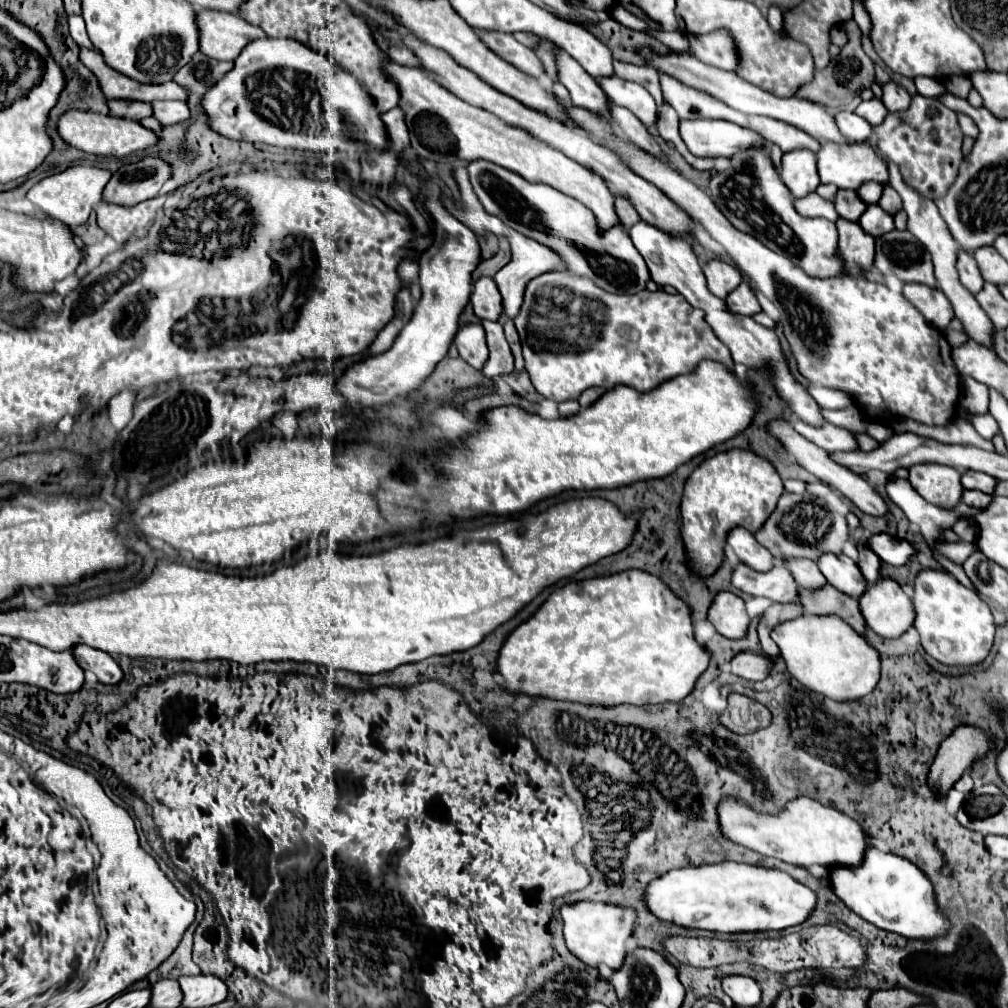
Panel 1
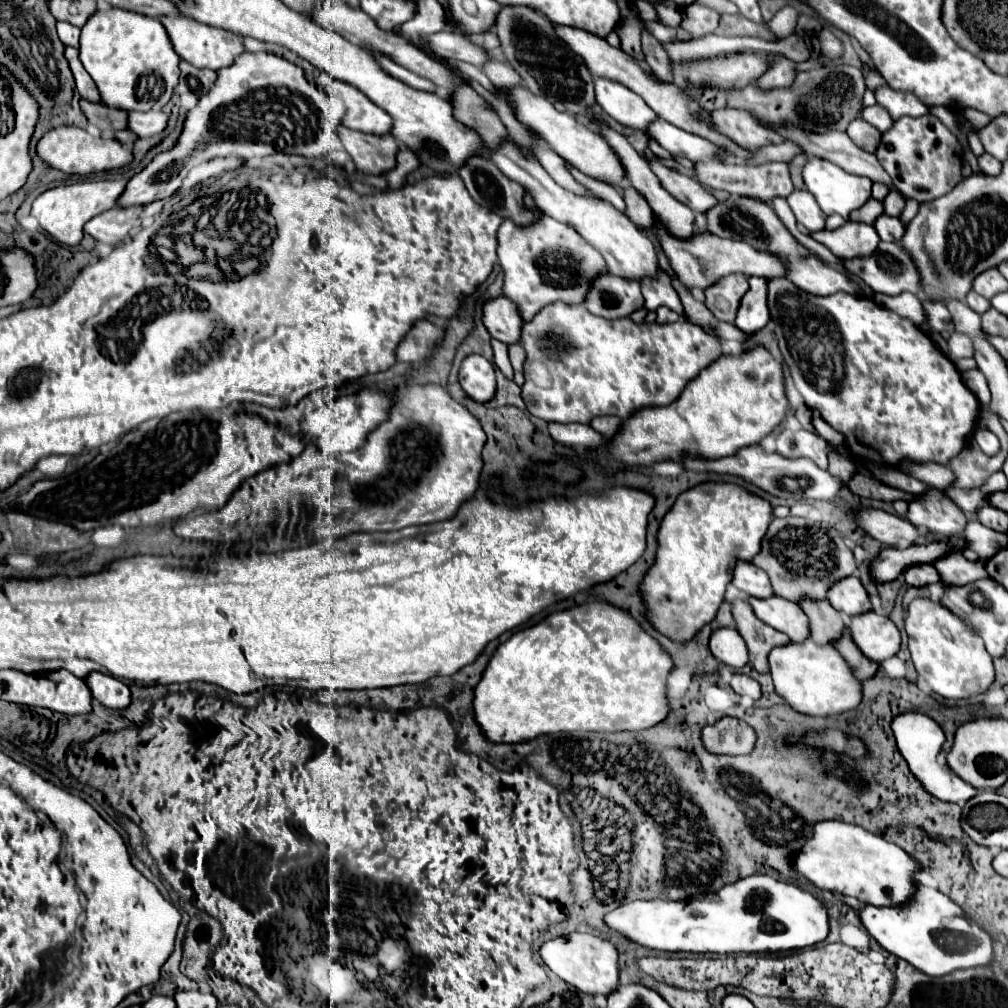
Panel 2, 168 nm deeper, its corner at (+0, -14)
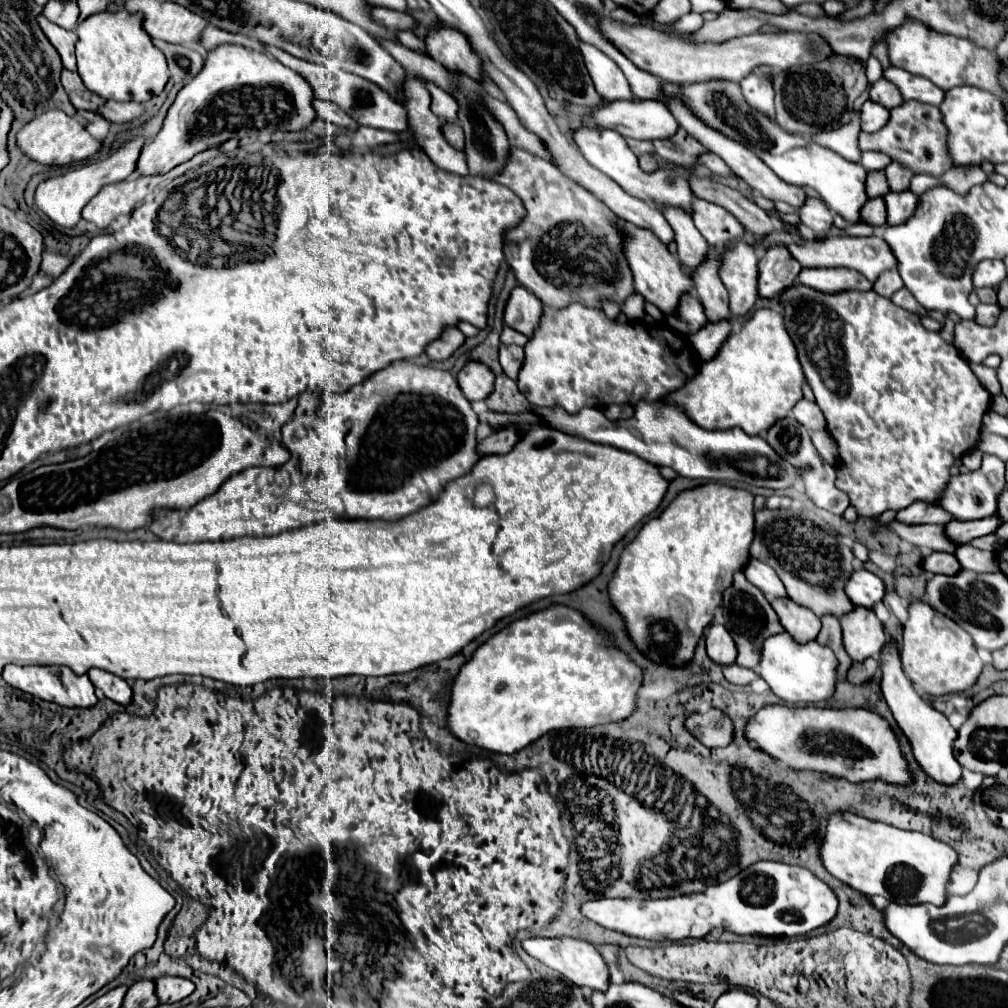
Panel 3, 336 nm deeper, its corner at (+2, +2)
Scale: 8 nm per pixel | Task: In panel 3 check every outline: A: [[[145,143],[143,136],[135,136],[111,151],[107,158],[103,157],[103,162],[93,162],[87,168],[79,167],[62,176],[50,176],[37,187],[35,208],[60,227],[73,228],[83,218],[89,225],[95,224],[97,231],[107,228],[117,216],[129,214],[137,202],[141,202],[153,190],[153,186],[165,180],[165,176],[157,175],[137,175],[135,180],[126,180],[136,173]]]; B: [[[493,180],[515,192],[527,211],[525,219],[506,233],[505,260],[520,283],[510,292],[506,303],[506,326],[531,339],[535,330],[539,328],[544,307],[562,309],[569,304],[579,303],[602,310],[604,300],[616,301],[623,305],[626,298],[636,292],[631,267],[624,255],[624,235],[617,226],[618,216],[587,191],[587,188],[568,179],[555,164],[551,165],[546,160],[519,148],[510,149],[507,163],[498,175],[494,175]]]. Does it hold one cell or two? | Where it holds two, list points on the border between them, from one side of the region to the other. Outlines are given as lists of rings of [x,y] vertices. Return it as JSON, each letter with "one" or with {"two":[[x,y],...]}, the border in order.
{"A":{"two":[[125,180],[121,179],[117,182],[107,183],[82,208],[82,217]]},"B":{"two":[[519,285],[528,289],[544,306]]}}

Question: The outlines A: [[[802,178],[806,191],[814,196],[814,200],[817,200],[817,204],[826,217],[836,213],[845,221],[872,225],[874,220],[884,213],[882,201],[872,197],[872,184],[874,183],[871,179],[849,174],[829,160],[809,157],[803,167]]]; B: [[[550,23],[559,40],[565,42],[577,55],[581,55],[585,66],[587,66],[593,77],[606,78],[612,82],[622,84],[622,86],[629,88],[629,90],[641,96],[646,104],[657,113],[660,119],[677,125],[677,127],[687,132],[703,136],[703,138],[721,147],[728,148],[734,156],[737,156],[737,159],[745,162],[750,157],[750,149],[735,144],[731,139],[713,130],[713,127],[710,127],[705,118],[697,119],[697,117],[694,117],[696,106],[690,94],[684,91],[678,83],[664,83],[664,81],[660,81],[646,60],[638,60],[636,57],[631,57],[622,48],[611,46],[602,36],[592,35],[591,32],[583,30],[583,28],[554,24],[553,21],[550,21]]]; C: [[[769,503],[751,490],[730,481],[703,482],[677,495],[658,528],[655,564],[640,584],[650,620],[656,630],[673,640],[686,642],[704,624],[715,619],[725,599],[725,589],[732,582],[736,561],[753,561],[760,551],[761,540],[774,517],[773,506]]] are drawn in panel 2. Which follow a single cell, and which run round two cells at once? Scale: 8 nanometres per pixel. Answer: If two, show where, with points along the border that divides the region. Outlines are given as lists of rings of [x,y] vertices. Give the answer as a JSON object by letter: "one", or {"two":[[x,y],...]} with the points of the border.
{"A":{"two":[[871,197],[853,210],[847,216],[848,220]]},"B":"one","C":"one"}

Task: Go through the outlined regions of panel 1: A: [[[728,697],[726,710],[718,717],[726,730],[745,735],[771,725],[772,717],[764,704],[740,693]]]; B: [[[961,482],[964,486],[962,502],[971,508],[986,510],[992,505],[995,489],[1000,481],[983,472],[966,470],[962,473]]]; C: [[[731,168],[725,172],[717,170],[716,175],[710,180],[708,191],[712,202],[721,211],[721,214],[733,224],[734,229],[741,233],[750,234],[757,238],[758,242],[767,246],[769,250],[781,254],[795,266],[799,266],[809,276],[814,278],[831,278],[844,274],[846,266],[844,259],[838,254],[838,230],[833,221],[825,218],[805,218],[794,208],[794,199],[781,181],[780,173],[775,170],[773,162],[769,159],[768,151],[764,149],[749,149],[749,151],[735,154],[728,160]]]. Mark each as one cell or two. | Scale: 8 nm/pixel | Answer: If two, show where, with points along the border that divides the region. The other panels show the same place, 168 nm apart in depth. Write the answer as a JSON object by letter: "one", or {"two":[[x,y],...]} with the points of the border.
{"A":"one","B":{"two":[[964,489],[978,489],[992,496]]},"C":"one"}

